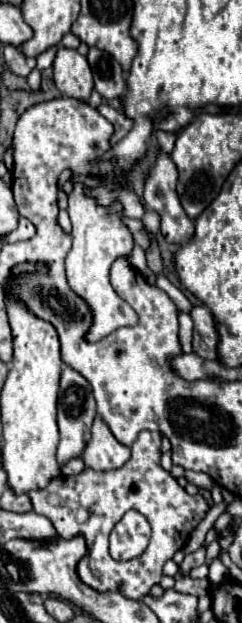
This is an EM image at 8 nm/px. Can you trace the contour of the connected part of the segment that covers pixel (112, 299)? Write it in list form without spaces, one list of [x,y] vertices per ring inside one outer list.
[[[73,183],[67,211],[73,223],[73,231],[71,231],[73,247],[65,259],[67,283],[87,303],[87,307],[93,313],[93,323],[85,335],[85,341],[93,343],[119,327],[133,327],[139,323],[139,317],[133,311],[133,307],[115,293],[109,281],[109,269],[113,261],[119,257],[129,257],[135,247],[135,241],[133,241],[133,233],[123,223],[123,205],[119,201],[113,201],[109,207],[99,205],[95,197],[85,195],[83,183]]]

